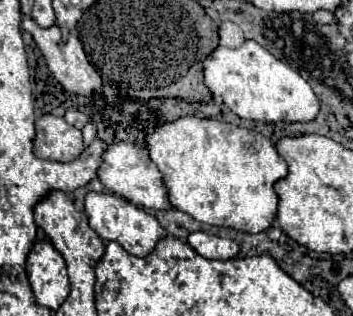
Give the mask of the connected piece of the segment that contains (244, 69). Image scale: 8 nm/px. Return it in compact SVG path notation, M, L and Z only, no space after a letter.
M244 40L238 48L218 46L212 50L204 60L204 80L216 98L246 120L308 122L320 112L320 102L312 86L254 40Z

